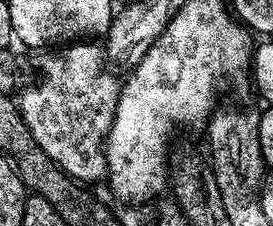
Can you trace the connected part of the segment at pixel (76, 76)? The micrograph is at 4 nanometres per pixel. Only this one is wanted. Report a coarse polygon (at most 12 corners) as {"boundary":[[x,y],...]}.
{"boundary":[[93,41],[49,53],[19,98],[71,179],[106,178],[122,84]]}

